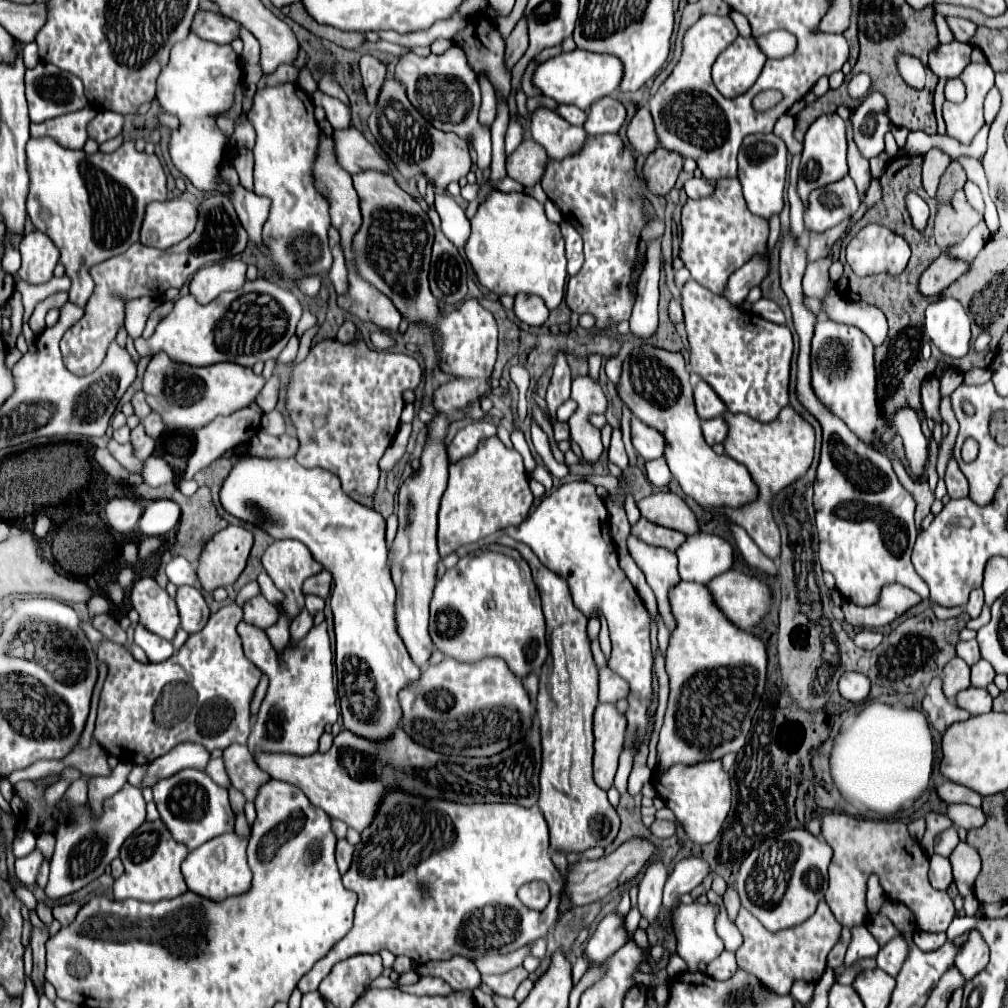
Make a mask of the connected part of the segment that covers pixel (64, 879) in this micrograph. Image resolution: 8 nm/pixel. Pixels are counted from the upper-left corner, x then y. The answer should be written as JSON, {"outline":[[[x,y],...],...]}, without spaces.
{"outline":[[[18,783],[14,787],[14,793],[24,799],[28,805],[28,815],[22,817],[18,829],[30,829],[32,833],[51,833],[55,837],[55,850],[50,861],[50,881],[44,891],[49,899],[62,899],[66,895],[72,895],[98,879],[106,867],[112,863],[114,857],[118,857],[118,851],[126,837],[138,829],[146,819],[146,801],[140,793],[140,789],[132,785],[124,785],[116,795],[104,801],[104,815],[94,819],[90,815],[90,807],[84,805],[74,813],[76,823],[68,823],[66,827],[66,813],[62,813],[58,807],[46,807],[44,805],[44,787],[36,787],[34,783]]]}

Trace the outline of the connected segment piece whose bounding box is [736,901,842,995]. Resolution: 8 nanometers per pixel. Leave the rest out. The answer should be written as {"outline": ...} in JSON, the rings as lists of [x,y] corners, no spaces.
{"outline":[[[820,901],[816,913],[808,921],[804,921],[802,925],[792,927],[792,929],[770,933],[746,909],[740,909],[736,927],[740,929],[740,933],[744,937],[744,943],[736,951],[738,969],[752,973],[770,993],[776,993],[776,995],[788,995],[792,983],[798,979],[808,981],[808,983],[820,981],[820,977],[826,969],[826,957],[828,957],[830,949],[838,943],[840,931],[842,931],[838,921],[834,921],[834,915],[830,913],[830,907],[824,901]]]}

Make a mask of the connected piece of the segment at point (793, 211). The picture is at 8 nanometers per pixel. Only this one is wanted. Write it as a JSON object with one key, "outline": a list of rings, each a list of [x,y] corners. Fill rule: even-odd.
{"outline":[[[792,171],[792,181],[788,187],[788,201],[790,201],[790,221],[792,221],[792,231],[798,237],[798,241],[804,241],[806,227],[804,227],[804,205],[798,199],[796,193],[796,171]]]}

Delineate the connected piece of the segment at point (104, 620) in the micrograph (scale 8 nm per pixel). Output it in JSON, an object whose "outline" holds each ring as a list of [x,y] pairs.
{"outline":[[[108,613],[96,615],[92,619],[92,625],[104,635],[104,639],[110,639],[110,641],[114,641],[118,645],[126,645],[126,633],[120,629],[116,619],[112,619]]]}

